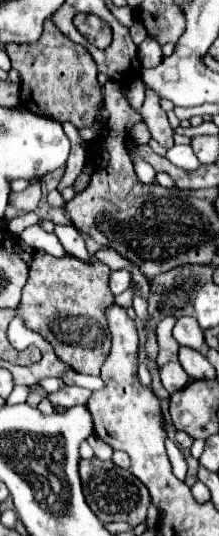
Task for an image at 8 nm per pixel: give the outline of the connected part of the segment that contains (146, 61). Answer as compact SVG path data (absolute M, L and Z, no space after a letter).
M147 35L147 39L139 45L139 59L141 59L141 65L145 69L151 69L151 67L157 67L157 63L161 63L163 55L161 55L161 45L157 43L155 37Z

